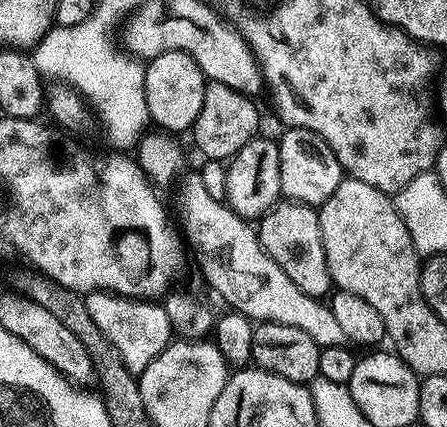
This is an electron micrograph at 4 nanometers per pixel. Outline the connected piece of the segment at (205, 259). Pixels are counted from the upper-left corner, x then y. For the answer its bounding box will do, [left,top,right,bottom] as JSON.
[177,174,346,348]

